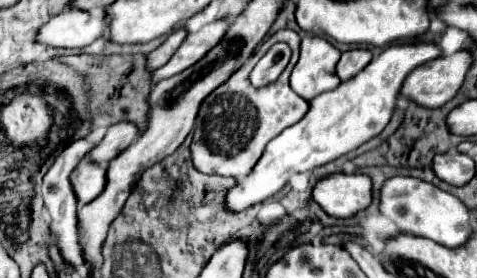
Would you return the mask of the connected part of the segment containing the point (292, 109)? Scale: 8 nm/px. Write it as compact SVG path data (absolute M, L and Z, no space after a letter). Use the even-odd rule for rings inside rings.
M281 29L269 39L265 39L257 51L235 71L233 77L229 77L223 87L217 87L203 103L197 115L195 123L195 137L191 141L191 157L193 165L205 173L205 175L221 175L221 177L235 177L243 179L249 175L249 171L255 167L259 155L265 149L265 143L279 135L289 125L295 125L299 119L303 119L303 111L309 109L309 103L301 99L291 87L289 87L289 75L295 67L299 57L299 35L291 29ZM275 43L287 43L293 51L293 57L283 71L283 75L261 89L255 89L249 83L249 73L255 67L255 63L267 53L267 49Z

